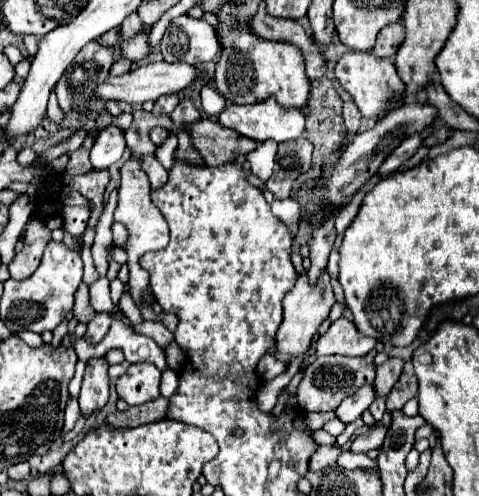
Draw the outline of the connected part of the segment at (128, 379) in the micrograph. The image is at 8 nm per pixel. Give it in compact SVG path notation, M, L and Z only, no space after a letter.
M133 363L117 381L117 393L127 405L141 405L159 397L159 369L153 363Z

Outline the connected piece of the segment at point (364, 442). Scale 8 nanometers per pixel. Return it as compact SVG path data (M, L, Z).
M371 427L365 433L361 433L359 437L355 437L355 441L351 443L349 451L351 453L367 453L371 449L379 449L383 445L387 429L385 427Z

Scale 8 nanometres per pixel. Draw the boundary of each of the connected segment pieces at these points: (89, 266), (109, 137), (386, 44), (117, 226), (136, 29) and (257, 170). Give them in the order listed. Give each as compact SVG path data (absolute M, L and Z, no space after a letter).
M85 243L85 251L81 253L83 255L83 263L85 263L85 275L83 275L83 281L87 285L91 285L99 275L95 271L95 265L93 265L93 259L91 259L91 243Z
M109 125L99 131L97 141L91 149L91 163L93 169L105 169L121 159L125 153L127 143L125 143L125 131L121 127Z
M403 21L383 27L383 31L379 31L379 35L377 35L373 55L375 57L393 57L397 53L397 47L403 43L403 39L405 39L405 23Z
M113 223L113 243L119 249L123 249L127 243L127 229L121 223Z
M137 12L131 13L125 21L120 25L121 36L123 39L128 39L138 35L141 31L142 21Z
M259 143L259 147L247 155L247 161L251 163L251 171L263 181L271 177L275 165L275 153L277 153L277 143Z

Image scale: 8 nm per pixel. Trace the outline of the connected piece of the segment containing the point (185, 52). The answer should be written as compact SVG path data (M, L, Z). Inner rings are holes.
M179 15L167 27L161 39L161 53L167 63L183 61L191 65L209 63L219 51L213 27L205 19Z

